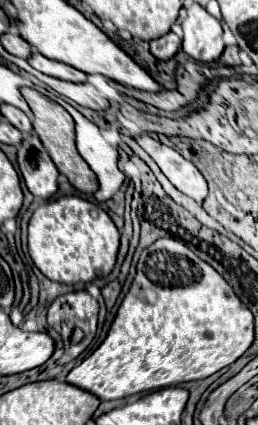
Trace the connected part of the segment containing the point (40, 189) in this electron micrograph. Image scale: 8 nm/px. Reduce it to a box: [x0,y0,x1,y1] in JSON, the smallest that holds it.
[17,134,59,200]

